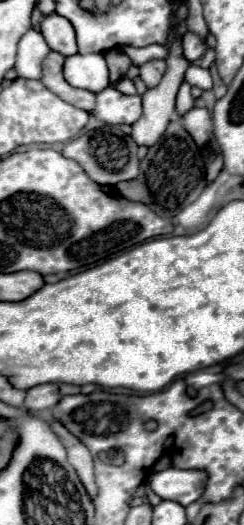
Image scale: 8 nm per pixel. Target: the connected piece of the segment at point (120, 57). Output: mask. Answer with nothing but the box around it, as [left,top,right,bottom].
[105,50,131,84]

